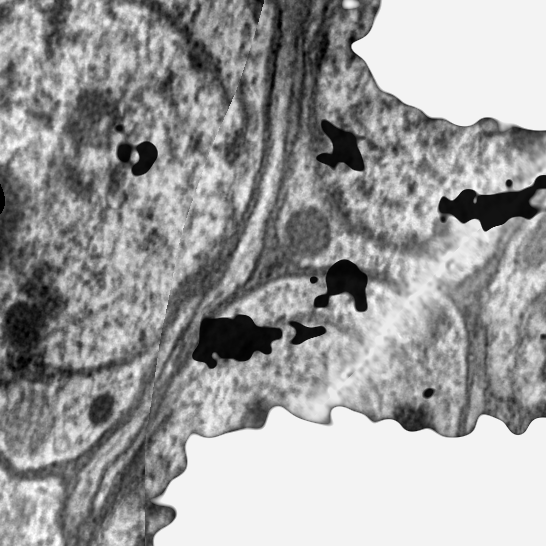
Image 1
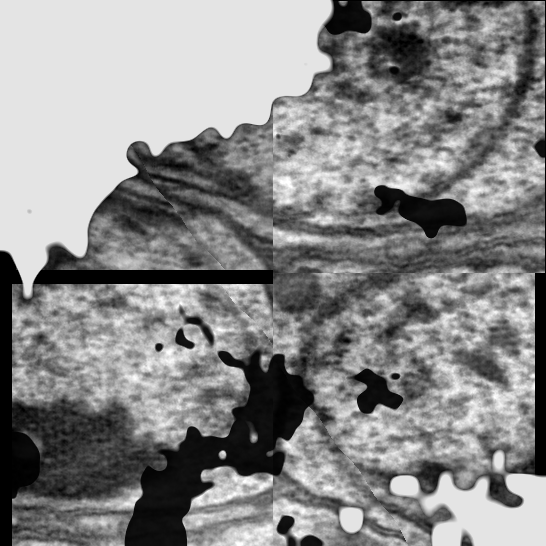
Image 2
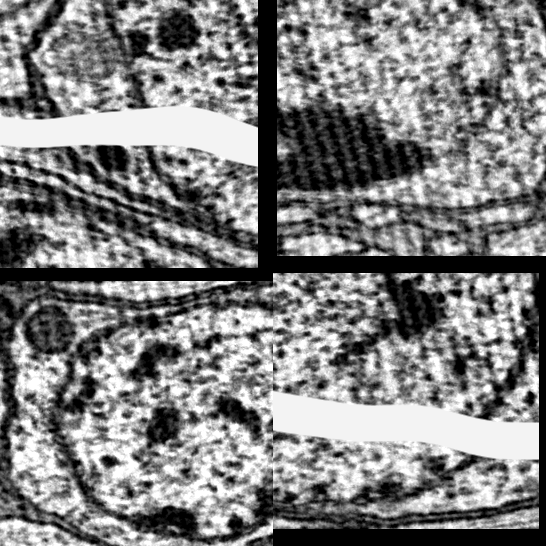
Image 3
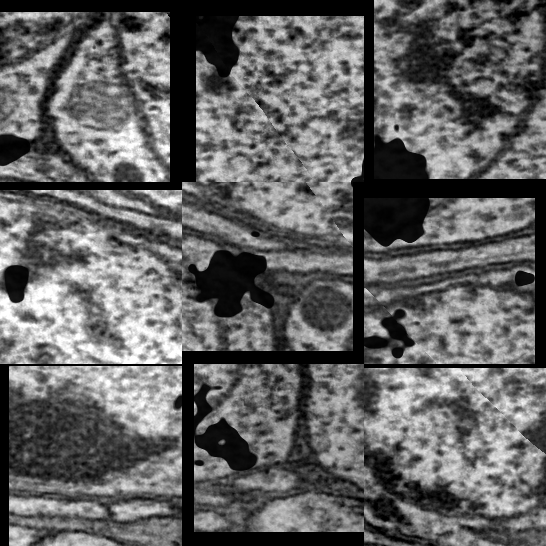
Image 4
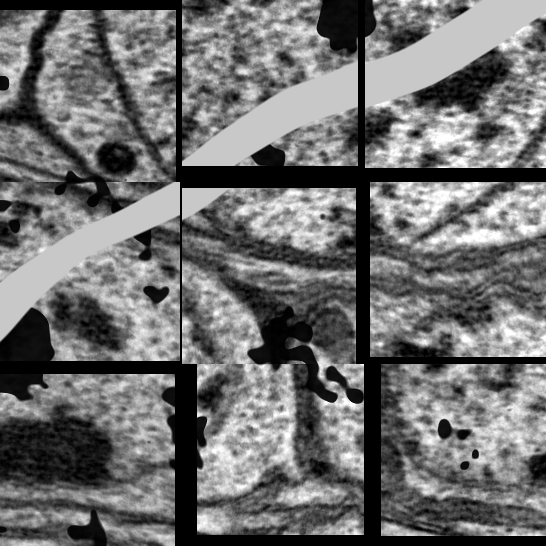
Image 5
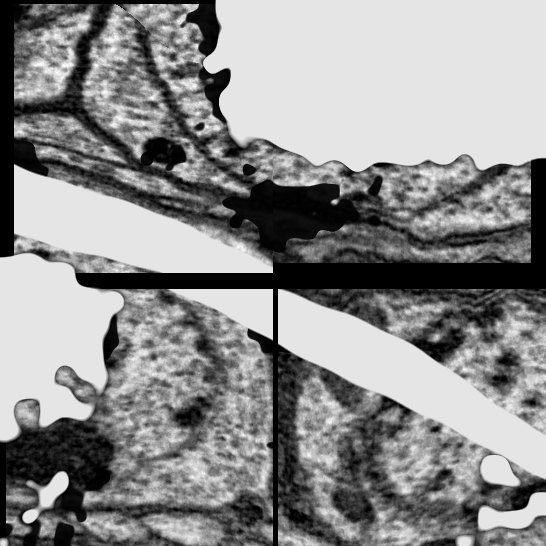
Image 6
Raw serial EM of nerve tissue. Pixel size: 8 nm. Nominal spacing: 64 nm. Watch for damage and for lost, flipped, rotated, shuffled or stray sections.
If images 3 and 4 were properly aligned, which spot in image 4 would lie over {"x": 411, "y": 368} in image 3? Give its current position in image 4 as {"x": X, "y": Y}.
{"x": 416, "y": 115}

